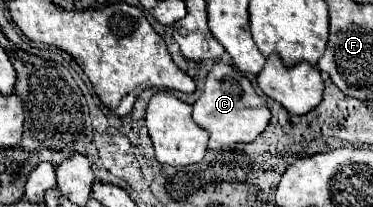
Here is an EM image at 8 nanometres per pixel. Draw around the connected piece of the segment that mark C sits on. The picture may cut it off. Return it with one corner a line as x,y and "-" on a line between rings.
218,61
206,77
206,85
200,99
194,103
192,119
202,129
208,129
208,149
222,149
230,143
254,141
266,129
270,121
270,109
266,101
254,91
252,83
238,69

